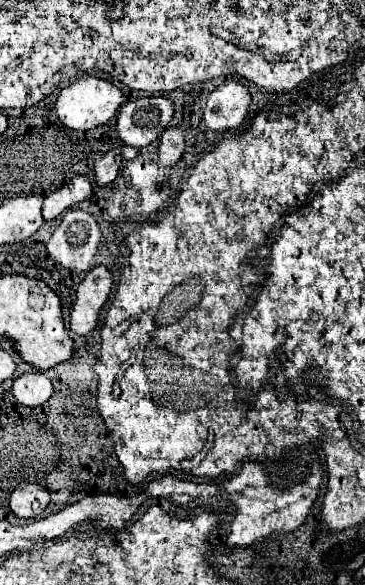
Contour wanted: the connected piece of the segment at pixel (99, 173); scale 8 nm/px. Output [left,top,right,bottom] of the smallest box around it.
[94,147,138,185]

